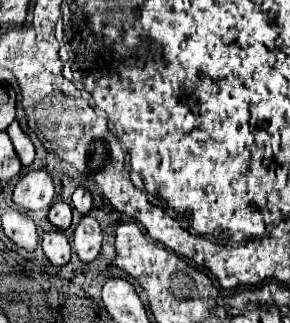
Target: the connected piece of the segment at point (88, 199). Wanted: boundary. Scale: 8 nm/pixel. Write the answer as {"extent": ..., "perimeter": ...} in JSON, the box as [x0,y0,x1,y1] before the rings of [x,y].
{"extent":[72,188,92,216],"perimeter":[[[76,188],[74,194],[72,194],[72,202],[74,202],[74,208],[84,216],[90,212],[92,208],[92,196],[90,196],[90,190],[86,188]]]}

